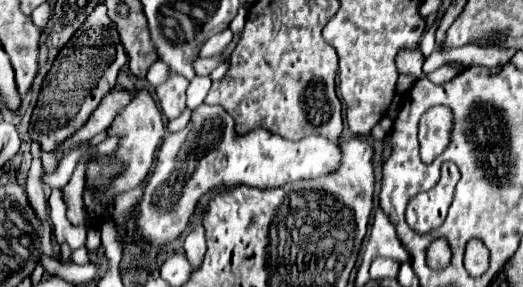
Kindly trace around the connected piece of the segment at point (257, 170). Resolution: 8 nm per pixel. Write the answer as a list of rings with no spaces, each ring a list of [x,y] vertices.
[[[201,104],[199,108],[195,108],[191,112],[191,120],[185,126],[185,130],[187,130],[187,136],[179,148],[175,148],[175,150],[173,150],[173,146],[159,148],[155,168],[149,176],[147,188],[137,206],[135,230],[141,234],[141,238],[145,238],[149,244],[155,244],[155,246],[165,246],[165,244],[177,240],[185,232],[199,198],[211,188],[219,188],[219,186],[231,188],[237,184],[247,184],[247,186],[257,186],[257,188],[275,188],[275,186],[283,186],[287,182],[319,178],[319,176],[337,172],[339,164],[341,164],[341,142],[331,142],[325,136],[307,136],[299,142],[291,142],[291,140],[285,140],[263,128],[257,128],[257,130],[251,130],[251,132],[239,136],[239,134],[235,134],[233,118],[219,106]]]

